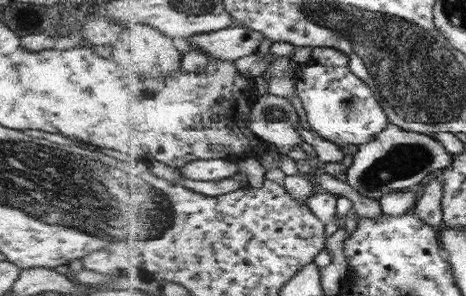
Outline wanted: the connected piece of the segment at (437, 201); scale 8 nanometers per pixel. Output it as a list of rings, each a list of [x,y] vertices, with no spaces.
[[[438,178],[431,179],[420,194],[420,198],[416,199],[411,210],[422,222],[439,228],[443,226],[443,210],[441,200],[444,193],[444,181]]]

